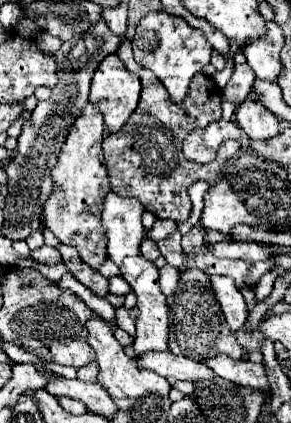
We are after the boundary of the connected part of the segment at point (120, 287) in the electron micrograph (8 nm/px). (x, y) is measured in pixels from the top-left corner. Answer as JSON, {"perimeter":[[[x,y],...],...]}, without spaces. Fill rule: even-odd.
{"perimeter":[[[112,276],[110,278],[110,292],[112,294],[128,294],[130,292],[130,286],[124,282],[124,278],[122,276]]]}

